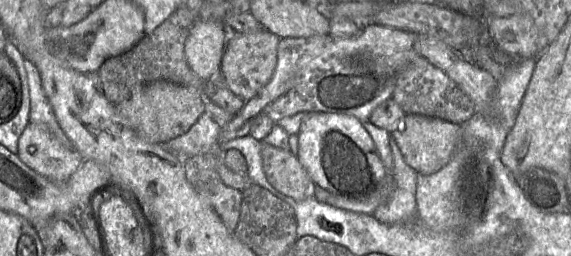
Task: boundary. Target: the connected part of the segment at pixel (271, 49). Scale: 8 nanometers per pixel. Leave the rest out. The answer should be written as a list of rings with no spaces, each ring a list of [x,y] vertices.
[[[262,29],[249,33],[235,32],[226,41],[219,69],[229,89],[239,98],[248,101],[264,89],[271,80],[277,64],[280,37]]]

